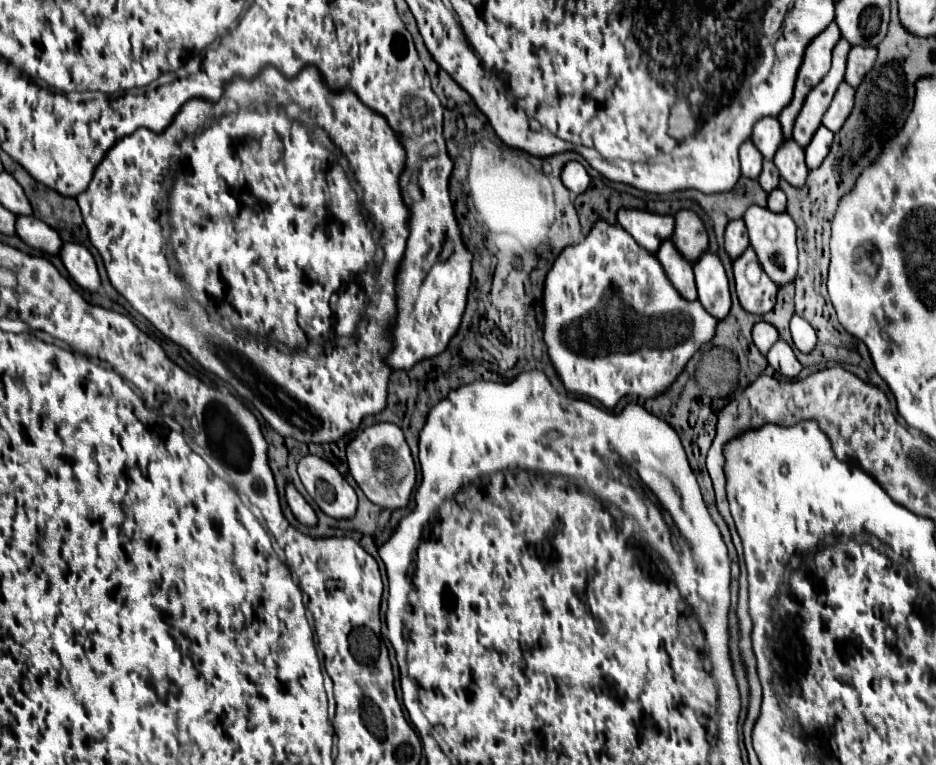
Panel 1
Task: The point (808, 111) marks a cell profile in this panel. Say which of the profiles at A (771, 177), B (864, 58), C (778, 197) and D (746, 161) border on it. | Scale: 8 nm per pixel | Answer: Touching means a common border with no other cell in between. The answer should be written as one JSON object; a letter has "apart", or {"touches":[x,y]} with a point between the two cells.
{"A":"apart","B":{"touches":[845,64]},"C":"apart","D":"apart"}

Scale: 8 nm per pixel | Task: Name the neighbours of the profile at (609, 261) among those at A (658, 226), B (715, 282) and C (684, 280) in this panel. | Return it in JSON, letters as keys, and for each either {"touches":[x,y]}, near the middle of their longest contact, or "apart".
{"A":{"touches":[635,240]},"B":{"touches":[706,311]},"C":{"touches":[671,283]}}

